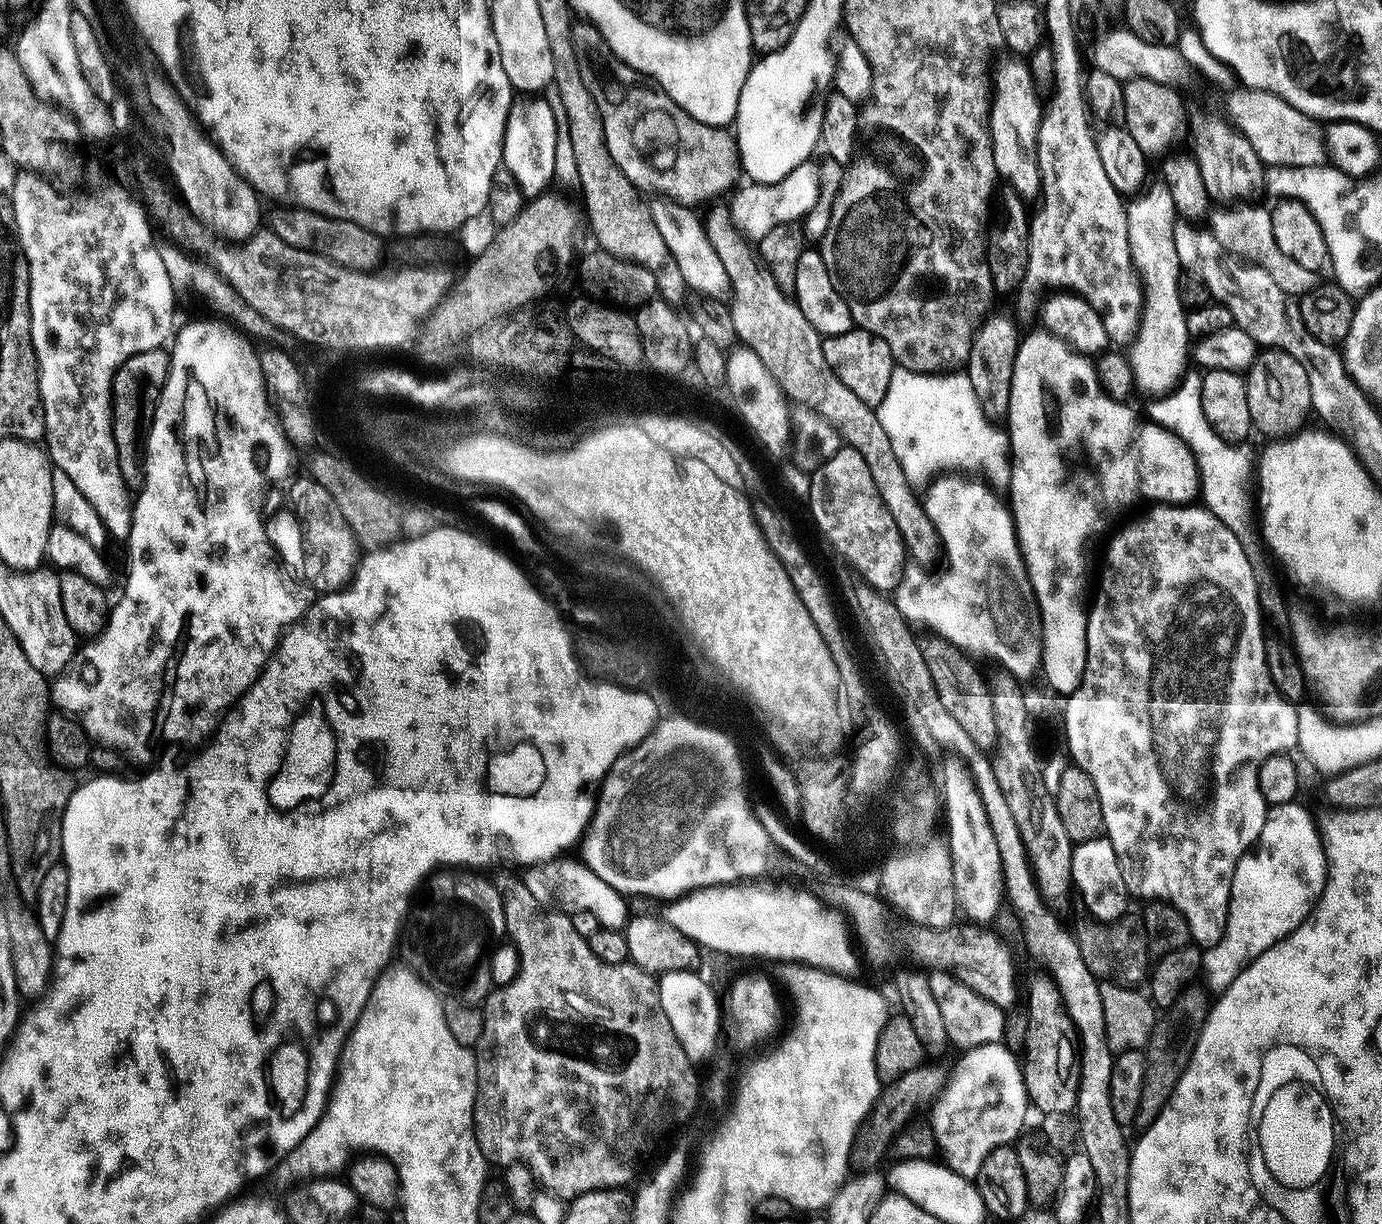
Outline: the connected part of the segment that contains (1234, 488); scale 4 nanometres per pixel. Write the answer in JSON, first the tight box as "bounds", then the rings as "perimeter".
{"bounds":[1148,375,1253,541],"perimeter":[[[1185,375],[1167,394],[1157,395],[1148,404],[1148,412],[1151,423],[1159,424],[1161,428],[1167,428],[1189,449],[1193,459],[1196,460],[1196,469],[1200,472],[1199,499],[1203,507],[1219,518],[1239,540],[1247,541],[1248,537],[1248,492],[1244,487],[1250,484],[1250,475],[1253,473],[1253,461],[1248,461],[1247,447],[1228,444],[1210,426],[1202,406],[1201,377]]]}

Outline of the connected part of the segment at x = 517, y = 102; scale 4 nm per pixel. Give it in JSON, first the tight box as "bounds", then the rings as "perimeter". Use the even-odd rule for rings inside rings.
{"bounds":[503,94,558,197],"perimeter":[[[528,94],[512,101],[512,109],[508,111],[508,121],[504,127],[503,167],[518,178],[525,197],[539,196],[549,187],[552,175],[556,172],[558,157],[555,154],[556,125],[558,112],[552,109],[539,95]]]}

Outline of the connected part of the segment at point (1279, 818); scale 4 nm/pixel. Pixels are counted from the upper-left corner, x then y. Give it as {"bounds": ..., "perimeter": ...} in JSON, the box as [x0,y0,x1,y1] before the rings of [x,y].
{"bounds":[1202,802,1328,994],"perimeter":[[[1300,802],[1269,807],[1262,834],[1234,870],[1226,934],[1214,946],[1203,949],[1202,974],[1208,978],[1207,987],[1216,994],[1223,992],[1258,954],[1305,923],[1327,878],[1328,857],[1317,821],[1312,821]]]}

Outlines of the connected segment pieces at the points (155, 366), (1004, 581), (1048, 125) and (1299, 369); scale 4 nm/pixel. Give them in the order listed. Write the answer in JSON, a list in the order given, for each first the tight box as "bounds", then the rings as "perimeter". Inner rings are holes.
[{"bounds":[112,346,170,490],"perimeter":[[[150,346],[138,354],[128,356],[112,379],[112,433],[114,446],[118,450],[118,470],[129,490],[144,487],[144,458],[146,455],[146,433],[156,412],[156,403],[168,377],[170,356],[160,346]]]},{"bounds":[894,474,1044,669],"perimeter":[[[940,474],[927,485],[928,493],[923,493],[922,503],[930,522],[934,522],[936,533],[940,535],[943,555],[948,555],[948,569],[941,576],[931,576],[920,569],[923,567],[909,567],[894,590],[895,604],[910,625],[921,624],[922,627],[937,632],[941,641],[955,645],[973,657],[983,658],[986,650],[992,654],[1006,652],[1016,662],[1039,669],[1044,659],[1040,607],[1036,605],[1036,595],[1024,566],[1024,553],[1020,550],[1013,513],[1007,503],[1000,501],[1000,496],[996,493],[999,491],[991,483],[983,479],[975,480],[972,476],[975,475]]]},{"bounds":[1027,59,1146,346],"perimeter":[[[1083,59],[1050,60],[1050,70],[1056,75],[1056,97],[1052,105],[1047,105],[1038,130],[1036,162],[1040,171],[1040,205],[1034,208],[1028,225],[1027,275],[1040,284],[1050,284],[1051,289],[1075,292],[1090,302],[1106,322],[1109,341],[1116,346],[1128,346],[1140,335],[1146,291],[1132,256],[1125,197],[1106,175],[1102,158],[1098,158],[1096,139],[1088,130],[1090,113],[1084,103],[1085,66]]]},{"bounds":[1246,348,1314,438],"perimeter":[[[1264,348],[1257,351],[1254,362],[1246,369],[1246,398],[1250,405],[1252,427],[1257,433],[1268,436],[1264,438],[1283,438],[1301,431],[1309,423],[1308,411],[1313,411],[1314,408],[1312,383],[1306,366],[1302,366],[1298,358],[1286,354],[1283,348]]]}]

